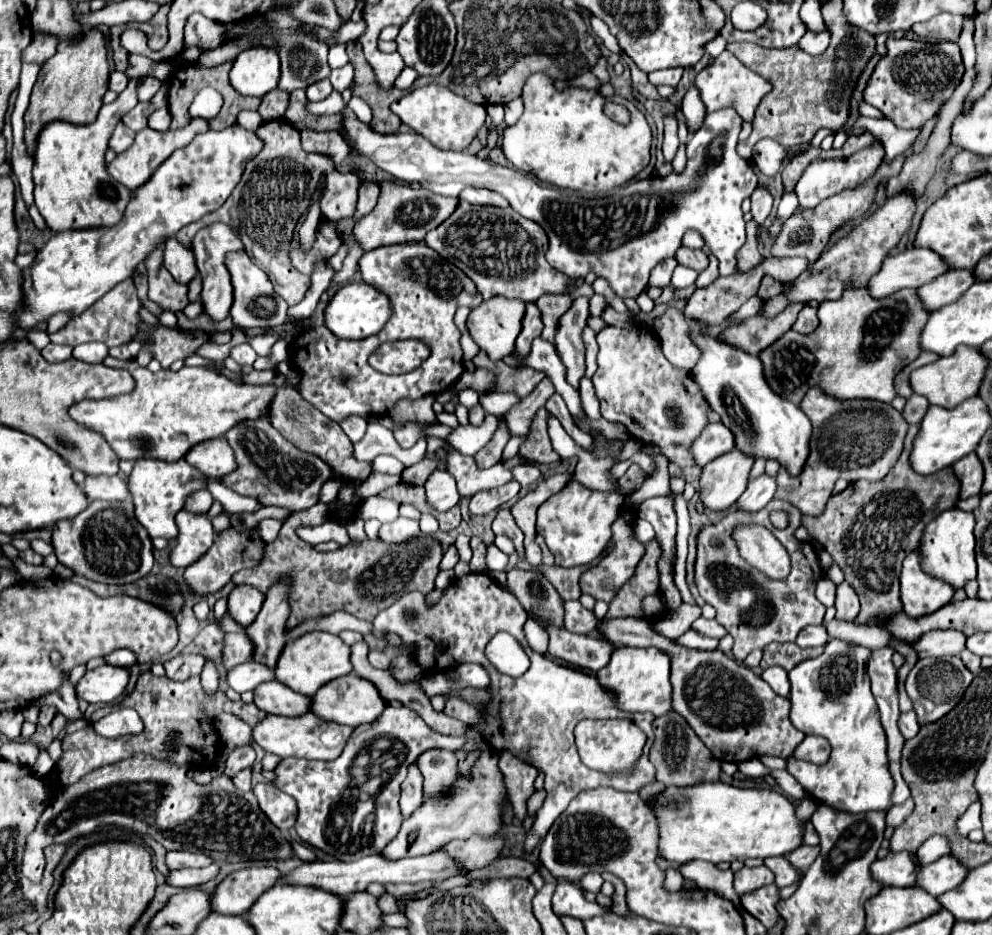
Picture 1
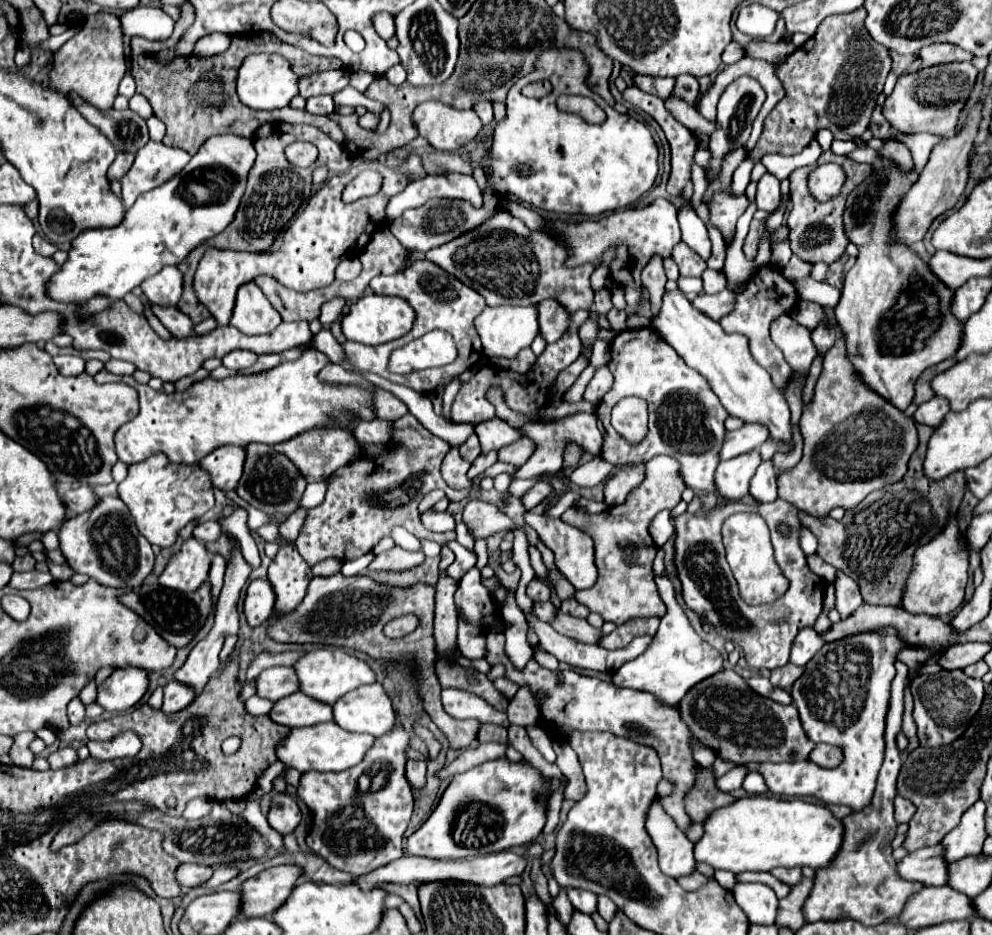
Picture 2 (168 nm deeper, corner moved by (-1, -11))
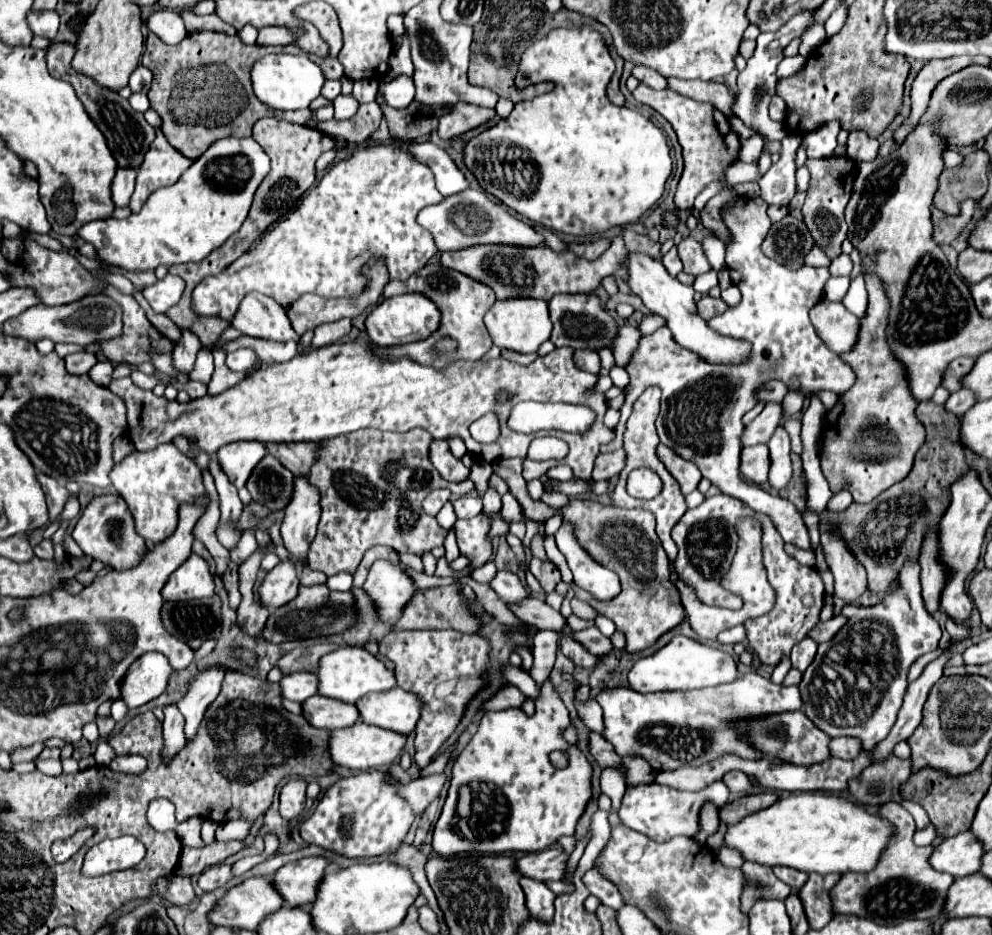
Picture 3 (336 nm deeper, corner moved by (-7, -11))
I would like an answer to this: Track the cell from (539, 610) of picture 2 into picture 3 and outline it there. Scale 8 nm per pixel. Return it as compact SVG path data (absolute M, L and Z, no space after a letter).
M507 569L497 571L497 575L491 579L489 587L505 601L505 603L517 603L523 597L527 597L527 591L523 587L523 583L519 581L519 577Z

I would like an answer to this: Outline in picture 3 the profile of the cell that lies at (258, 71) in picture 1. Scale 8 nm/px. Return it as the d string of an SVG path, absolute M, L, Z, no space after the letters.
M267 55L253 65L251 79L257 99L279 111L307 109L311 101L321 95L321 87L325 83L325 75L319 65L305 55Z

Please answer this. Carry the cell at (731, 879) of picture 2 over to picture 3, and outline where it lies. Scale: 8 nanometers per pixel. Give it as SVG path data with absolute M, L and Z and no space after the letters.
M722 847L715 853L717 859L719 859L719 861L721 861L721 863L726 867L740 868L744 863L744 859L742 858L740 852L736 850Z

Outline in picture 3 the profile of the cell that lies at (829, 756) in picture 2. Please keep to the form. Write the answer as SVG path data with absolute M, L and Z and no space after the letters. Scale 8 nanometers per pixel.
M835 737L835 739L831 739L829 749L831 749L833 757L839 757L839 759L855 759L863 751L863 745L855 737Z

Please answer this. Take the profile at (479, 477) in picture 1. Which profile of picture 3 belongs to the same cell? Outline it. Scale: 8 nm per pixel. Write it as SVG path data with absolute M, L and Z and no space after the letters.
M433 441L429 447L429 459L447 481L463 481L469 477L469 469L453 457L447 441Z

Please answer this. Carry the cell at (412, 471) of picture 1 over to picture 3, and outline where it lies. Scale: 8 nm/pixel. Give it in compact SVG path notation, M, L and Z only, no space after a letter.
M449 489L431 491L431 493L423 499L423 509L425 509L425 513L437 515L439 509L445 505L445 501L449 501L449 497L451 497L451 491L449 491Z

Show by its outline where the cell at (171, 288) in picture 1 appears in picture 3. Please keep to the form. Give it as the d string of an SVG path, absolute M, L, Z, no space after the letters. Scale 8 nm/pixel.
M183 329L183 337L173 347L173 369L189 375L195 367L195 355L199 349L201 349L201 343L197 341L197 337L193 337L193 333Z

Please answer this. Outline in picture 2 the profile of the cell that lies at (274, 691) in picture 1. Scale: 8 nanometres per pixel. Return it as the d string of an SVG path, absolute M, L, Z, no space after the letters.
M293 693L275 701L269 717L279 725L287 727L309 727L323 721L333 721L331 705L323 705L319 701L311 701L311 697L303 693Z

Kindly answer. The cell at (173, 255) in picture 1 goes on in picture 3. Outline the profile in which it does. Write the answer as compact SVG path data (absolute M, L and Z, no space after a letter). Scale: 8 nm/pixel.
M167 275L165 279L145 289L143 295L155 313L165 313L169 307L173 307L179 301L183 289L185 289L185 281L181 281L181 277Z

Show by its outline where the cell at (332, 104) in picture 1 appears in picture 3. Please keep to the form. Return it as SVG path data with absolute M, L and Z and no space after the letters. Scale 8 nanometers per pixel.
M357 81L357 83L353 83L353 97L359 103L371 103L371 101L375 101L377 89L379 89L377 81Z

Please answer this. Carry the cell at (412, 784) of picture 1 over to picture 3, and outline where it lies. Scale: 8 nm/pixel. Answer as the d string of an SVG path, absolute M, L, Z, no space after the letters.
M429 629L389 633L379 643L379 651L393 661L397 685L407 691L417 691L417 697L425 701L425 713L421 713L421 721L415 729L415 761L423 769L437 755L447 737L453 735L469 701L487 687L491 643L481 635Z

